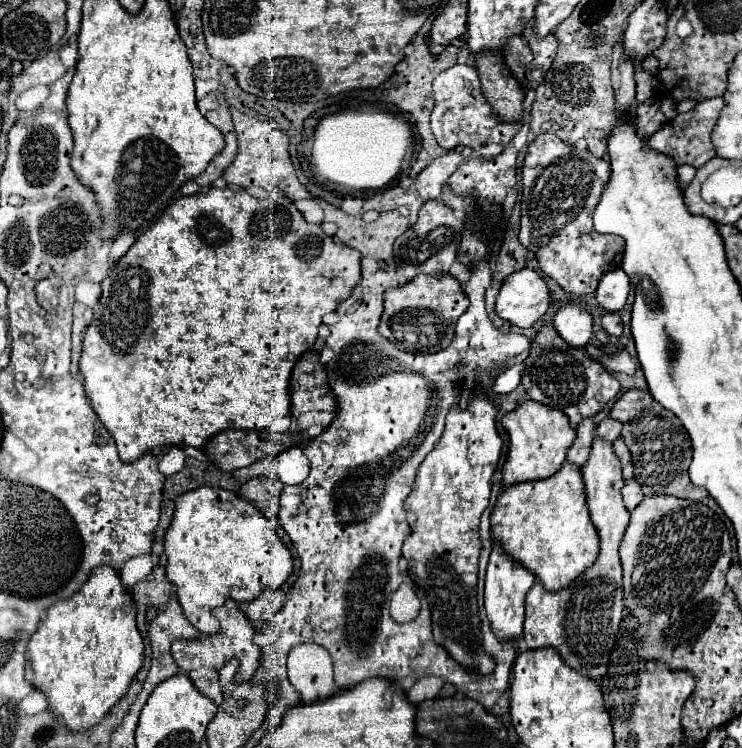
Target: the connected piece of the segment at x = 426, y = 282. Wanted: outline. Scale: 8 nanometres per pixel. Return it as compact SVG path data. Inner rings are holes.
M418 274L414 280L406 282L406 286L384 292L384 314L380 318L378 332L386 340L406 346L416 354L434 354L452 342L454 324L466 312L468 304L468 296L462 292L460 282L450 274L444 274L442 278ZM418 312L428 314L420 318Z

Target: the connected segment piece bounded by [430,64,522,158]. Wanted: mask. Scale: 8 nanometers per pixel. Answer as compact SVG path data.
M456 64L444 72L440 72L434 78L432 84L432 94L434 94L434 110L432 110L432 132L438 140L438 144L446 150L452 150L454 146L470 146L472 150L480 152L484 158L494 158L498 156L506 144L516 136L522 124L504 124L498 118L494 118L488 102L482 96L480 90L480 80L478 72L472 66L466 64Z

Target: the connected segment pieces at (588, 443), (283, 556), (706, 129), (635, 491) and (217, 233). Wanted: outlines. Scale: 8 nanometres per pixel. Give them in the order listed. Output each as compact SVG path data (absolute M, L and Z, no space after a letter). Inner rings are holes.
M586 418L582 420L582 424L578 426L578 436L572 444L572 448L566 454L566 460L578 468L582 468L590 456L590 448L592 448L592 434L594 434L594 420Z
M200 486L196 490L180 494L175 499L174 518L164 540L166 540L164 554L168 558L166 576L170 578L172 584L176 584L176 598L186 618L204 634L218 632L220 625L212 616L212 610L216 606L222 606L226 598L248 602L256 598L258 592L266 586L280 588L288 580L294 568L292 554L278 538L274 530L274 522L268 516L264 516L262 510L256 508L244 496L222 488Z
M710 98L710 100L698 102L690 112L678 114L674 120L666 122L658 132L654 132L646 142L648 148L654 148L656 152L662 152L662 154L670 156L676 166L690 164L694 168L700 168L704 162L708 162L710 158L716 156L714 146L710 142L710 134L712 134L712 128L716 124L722 108L724 108L722 98Z
M636 480L624 484L624 488L622 488L622 500L624 500L628 512L632 512L632 510L634 510L634 508L644 500L642 490L640 490L640 484L638 484Z
M208 188L204 192L182 196L174 200L152 224L142 232L132 248L116 262L112 272L102 280L102 296L94 306L94 318L84 334L80 372L84 374L84 388L88 400L112 434L118 446L122 462L132 462L154 446L194 446L202 448L206 440L222 430L262 430L268 428L276 418L286 416L290 408L288 380L296 360L314 346L318 338L318 326L322 316L334 312L342 300L346 300L352 288L360 282L360 252L346 244L334 242L324 234L320 226L308 224L298 212L294 202L278 192L276 198L256 198L244 188Z

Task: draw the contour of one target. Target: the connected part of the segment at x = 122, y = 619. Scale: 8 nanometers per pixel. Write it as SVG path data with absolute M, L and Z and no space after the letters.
M100 566L92 572L88 582L70 598L60 600L48 610L48 618L32 634L26 650L28 674L26 680L46 694L56 720L62 720L72 732L84 732L98 724L102 716L126 694L138 668L144 660L144 642L136 628L136 606L128 590L122 588L120 576L110 566Z

